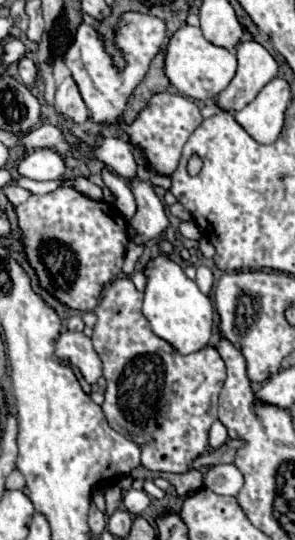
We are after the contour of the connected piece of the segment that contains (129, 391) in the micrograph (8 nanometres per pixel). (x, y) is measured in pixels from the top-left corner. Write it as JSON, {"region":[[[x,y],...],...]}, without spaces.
{"region":[[[120,276],[104,288],[102,300],[94,314],[98,316],[98,322],[94,326],[92,342],[94,350],[102,358],[104,378],[108,380],[104,394],[106,400],[102,404],[108,424],[142,448],[142,466],[148,470],[174,474],[186,472],[188,464],[208,448],[208,430],[216,420],[218,394],[222,390],[222,382],[226,380],[226,366],[220,354],[212,346],[206,346],[188,356],[176,354],[168,342],[150,330],[150,324],[142,314],[142,292],[136,290],[130,276]]]}

